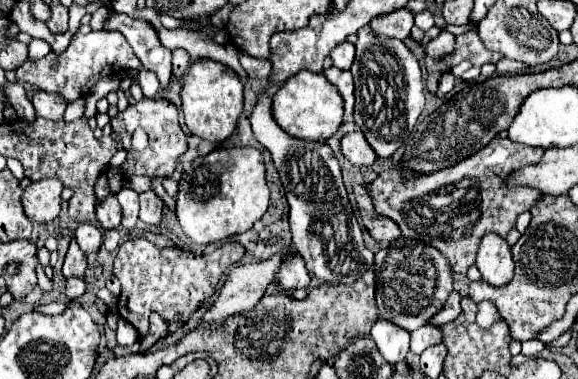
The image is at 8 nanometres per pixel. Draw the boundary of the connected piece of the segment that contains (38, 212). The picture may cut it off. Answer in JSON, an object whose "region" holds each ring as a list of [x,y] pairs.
{"region":[[[42,178],[32,182],[22,194],[22,208],[32,222],[52,222],[60,212],[62,182],[58,178]]]}

